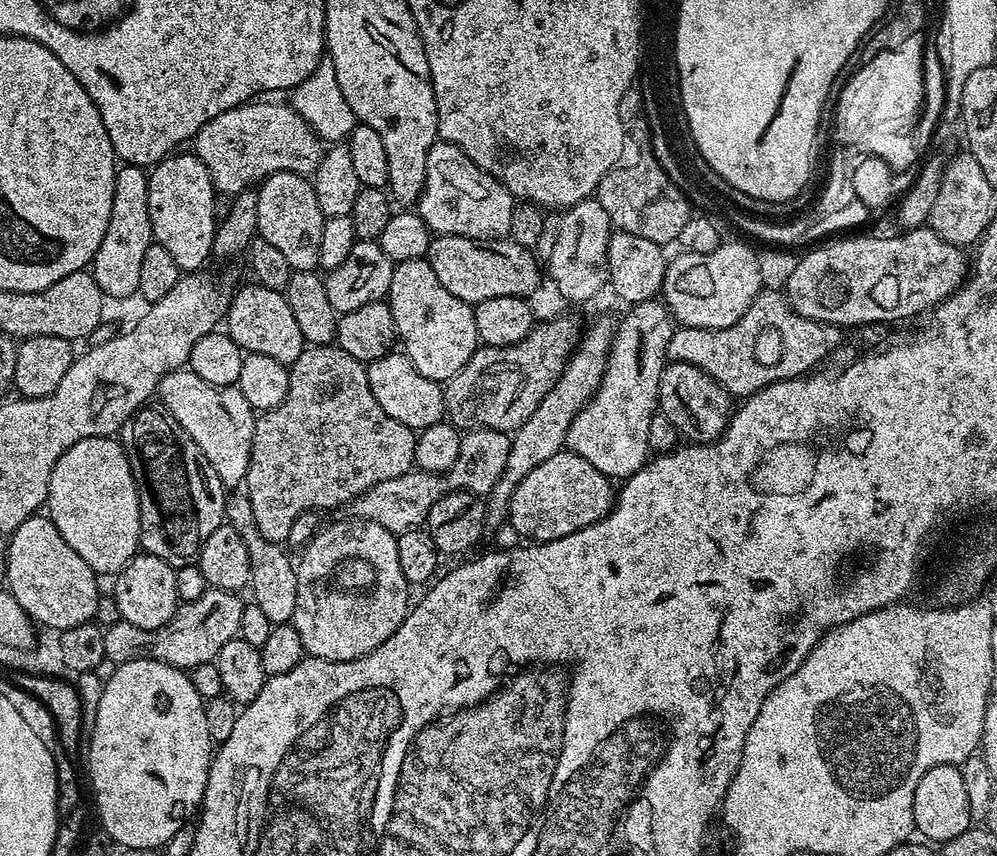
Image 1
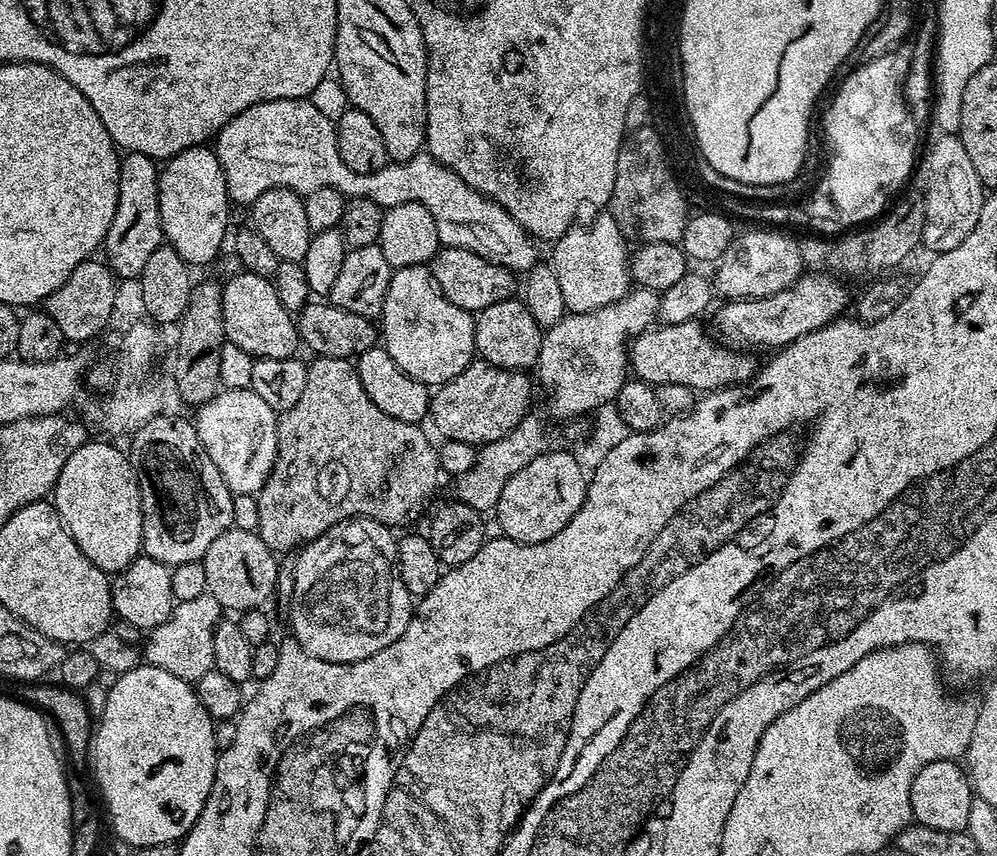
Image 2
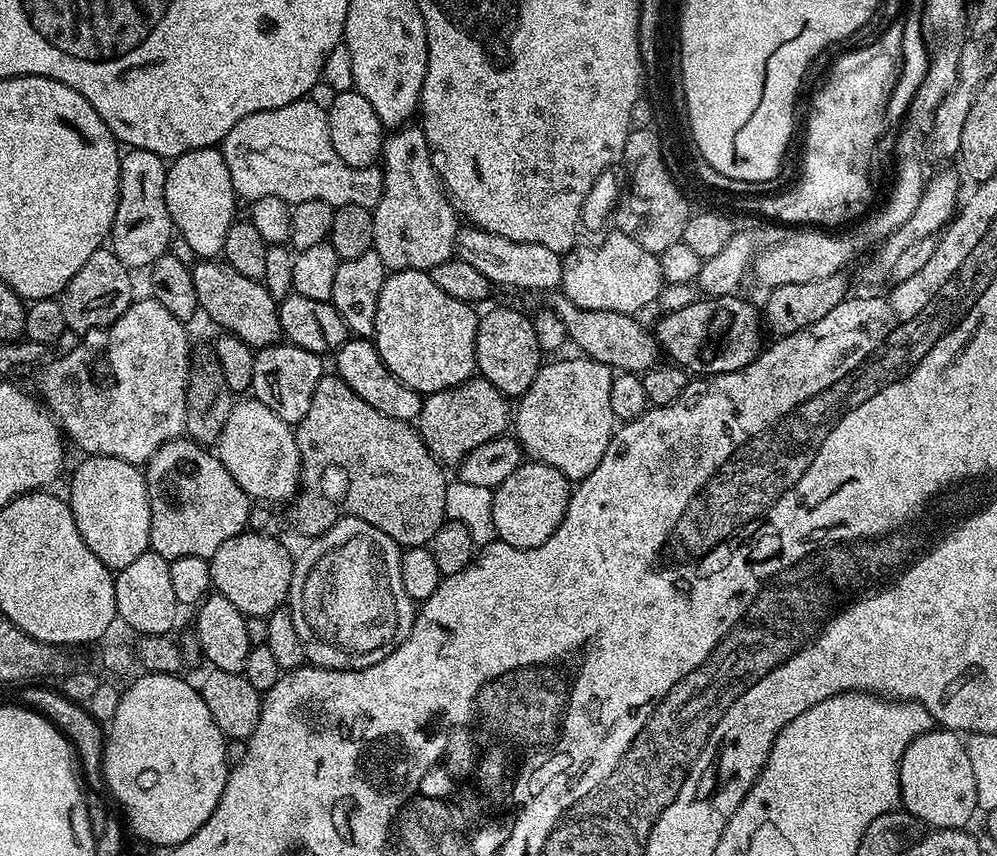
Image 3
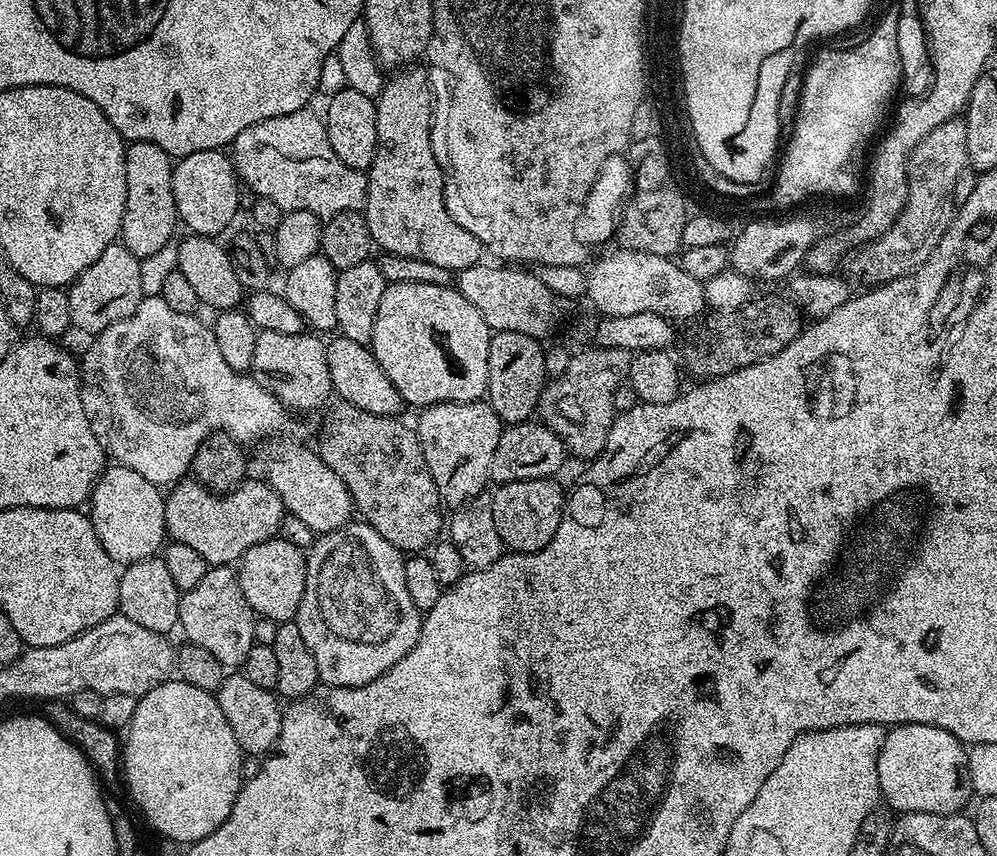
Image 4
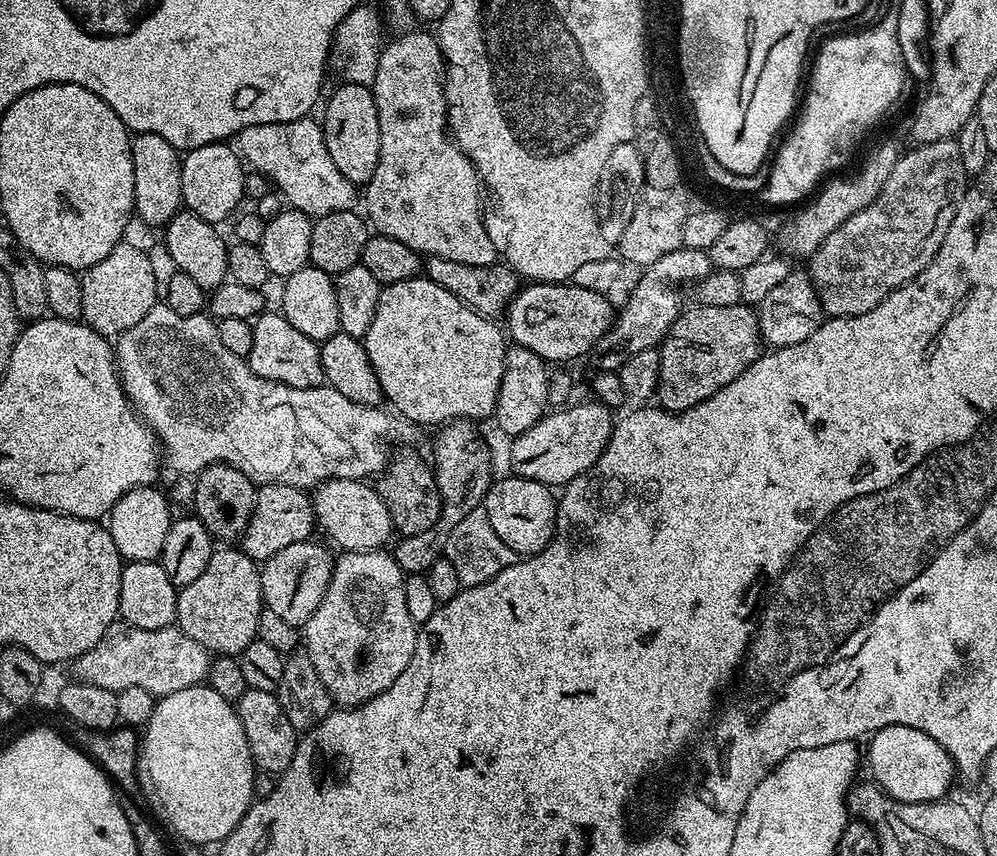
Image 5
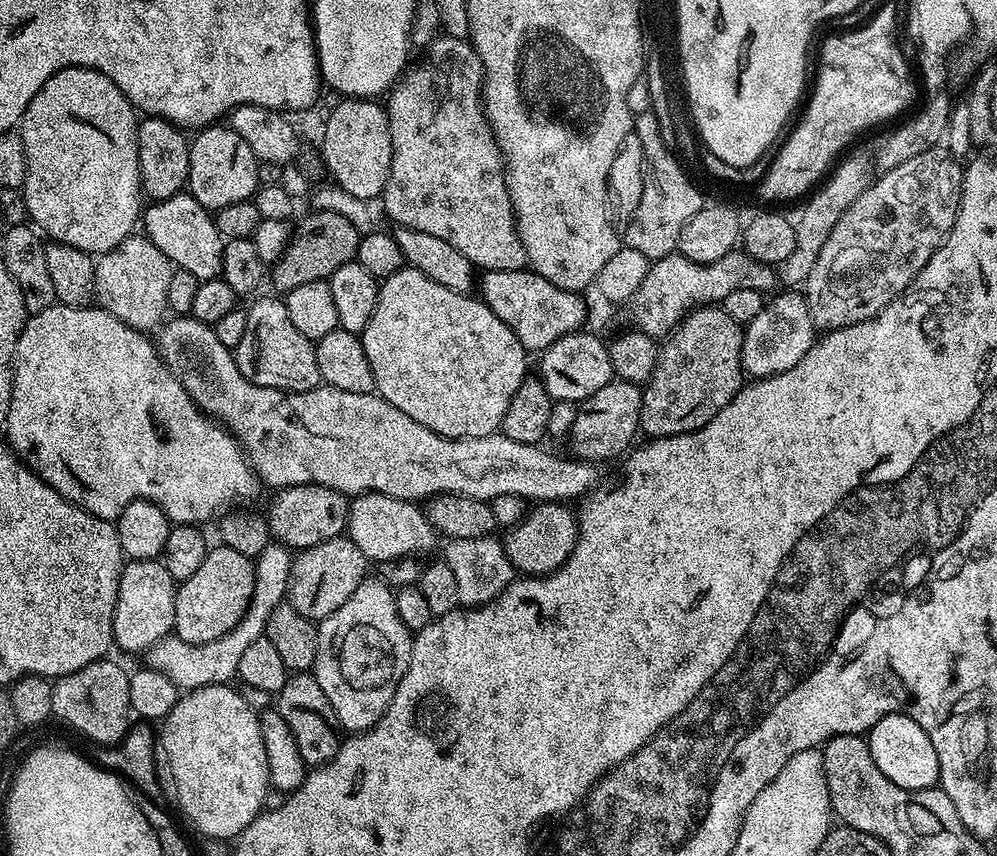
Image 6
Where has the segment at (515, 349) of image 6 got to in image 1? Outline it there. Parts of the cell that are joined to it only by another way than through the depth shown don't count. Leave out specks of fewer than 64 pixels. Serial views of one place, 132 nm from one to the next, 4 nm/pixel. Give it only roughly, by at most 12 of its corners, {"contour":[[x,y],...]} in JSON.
{"contour":[[427,258],[393,267],[399,347],[450,381],[478,347],[473,305]]}

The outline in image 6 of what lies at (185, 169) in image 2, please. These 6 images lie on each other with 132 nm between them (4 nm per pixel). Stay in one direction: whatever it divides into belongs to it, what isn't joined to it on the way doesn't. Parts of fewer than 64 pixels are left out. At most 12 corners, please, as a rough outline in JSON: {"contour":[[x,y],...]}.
{"contour":[[231,126],[199,129],[186,188],[209,210],[252,200],[254,150]]}

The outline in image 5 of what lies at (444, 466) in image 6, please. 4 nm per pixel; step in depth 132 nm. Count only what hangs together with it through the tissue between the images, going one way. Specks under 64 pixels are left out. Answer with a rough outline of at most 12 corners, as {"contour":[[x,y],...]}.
{"contour":[[163,302],[115,341],[163,463],[367,481],[383,407],[254,374]]}

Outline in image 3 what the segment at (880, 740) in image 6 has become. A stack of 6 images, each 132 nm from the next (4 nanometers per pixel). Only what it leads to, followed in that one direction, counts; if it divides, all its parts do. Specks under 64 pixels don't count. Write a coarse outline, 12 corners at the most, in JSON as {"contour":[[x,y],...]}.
{"contour":[[924,732],[902,754],[900,804],[929,829],[978,812],[965,741]]}

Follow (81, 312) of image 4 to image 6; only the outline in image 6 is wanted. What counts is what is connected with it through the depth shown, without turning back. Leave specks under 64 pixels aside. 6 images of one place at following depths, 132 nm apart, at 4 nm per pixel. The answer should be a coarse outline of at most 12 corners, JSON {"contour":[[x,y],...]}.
{"contour":[[147,236],[96,260],[95,303],[147,333],[174,266]]}

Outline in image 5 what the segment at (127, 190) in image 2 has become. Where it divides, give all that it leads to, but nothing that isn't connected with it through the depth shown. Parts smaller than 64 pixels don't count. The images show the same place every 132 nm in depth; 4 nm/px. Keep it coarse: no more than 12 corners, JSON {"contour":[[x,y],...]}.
{"contour":[[132,136],[134,212],[156,230],[182,208],[182,156]]}

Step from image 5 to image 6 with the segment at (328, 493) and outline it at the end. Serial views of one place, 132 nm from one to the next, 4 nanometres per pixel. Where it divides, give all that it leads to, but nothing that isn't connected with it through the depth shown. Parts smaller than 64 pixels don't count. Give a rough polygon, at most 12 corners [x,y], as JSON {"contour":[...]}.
{"contour":[[365,492],[346,535],[369,562],[416,558],[438,533],[423,507]]}

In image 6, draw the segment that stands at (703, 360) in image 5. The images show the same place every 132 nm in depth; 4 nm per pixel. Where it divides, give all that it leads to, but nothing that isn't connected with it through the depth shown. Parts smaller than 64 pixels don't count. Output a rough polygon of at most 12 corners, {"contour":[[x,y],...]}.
{"contour":[[696,306],[643,385],[648,438],[706,426],[740,391],[744,328]]}

